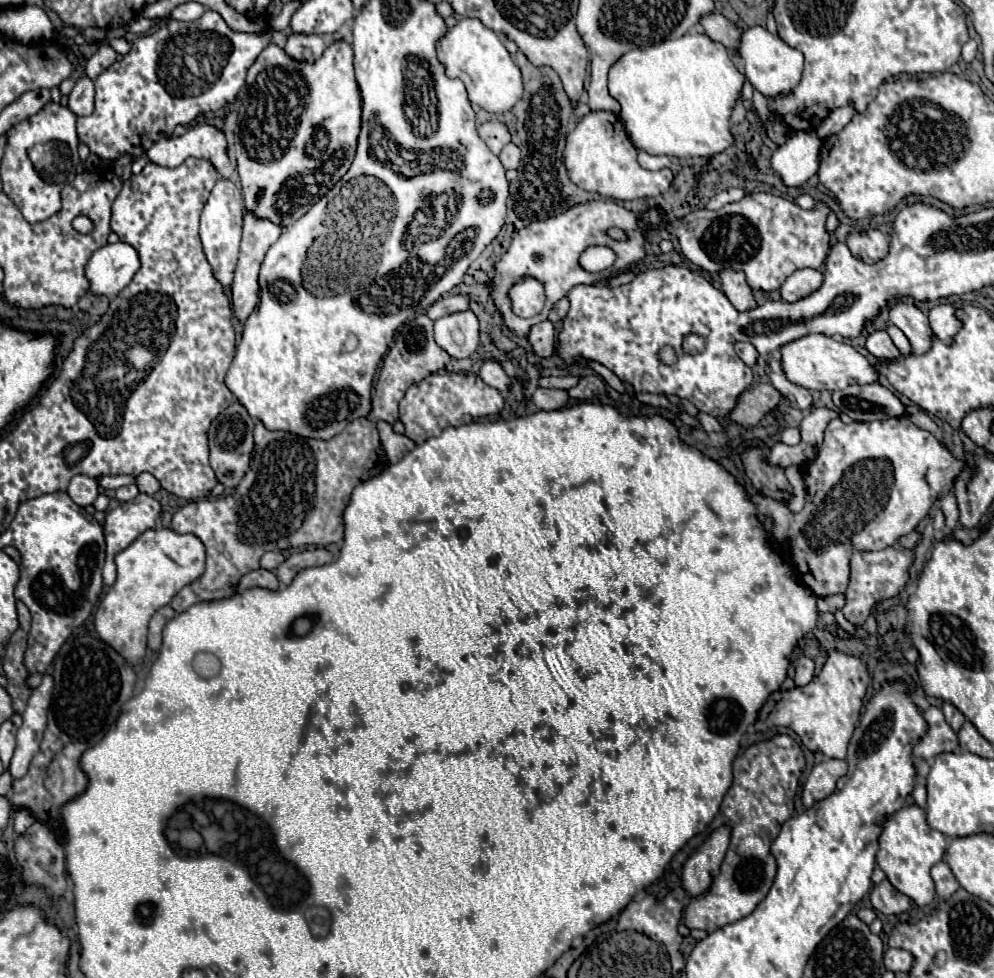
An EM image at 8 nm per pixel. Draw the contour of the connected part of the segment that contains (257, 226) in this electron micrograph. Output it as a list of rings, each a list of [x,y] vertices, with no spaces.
[[[246,211],[242,227],[244,227],[244,231],[242,231],[242,243],[240,243],[240,257],[238,257],[238,267],[234,271],[234,281],[232,281],[232,307],[234,307],[234,315],[244,323],[246,317],[254,311],[254,307],[258,303],[258,271],[260,271],[260,263],[264,261],[264,255],[270,249],[270,245],[288,227],[272,223],[268,219],[256,219],[256,215],[252,215],[252,211]]]

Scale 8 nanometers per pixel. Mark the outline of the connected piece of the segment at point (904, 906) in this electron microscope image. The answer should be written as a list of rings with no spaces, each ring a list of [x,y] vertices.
[[[884,879],[882,883],[872,887],[870,901],[884,915],[898,915],[898,913],[904,913],[910,909],[910,899],[904,893],[900,893],[898,889],[894,889],[888,879]]]

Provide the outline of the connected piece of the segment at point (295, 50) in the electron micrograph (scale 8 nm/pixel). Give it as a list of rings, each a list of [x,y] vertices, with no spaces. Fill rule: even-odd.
[[[290,33],[284,47],[284,51],[298,61],[316,61],[324,49],[326,41],[320,35],[304,35],[304,33]]]

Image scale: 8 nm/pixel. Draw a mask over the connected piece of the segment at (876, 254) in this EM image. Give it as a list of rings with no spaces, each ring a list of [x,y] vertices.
[[[876,229],[862,231],[858,235],[850,233],[848,235],[848,247],[852,255],[862,259],[864,263],[876,263],[888,255],[888,237],[882,235]]]

